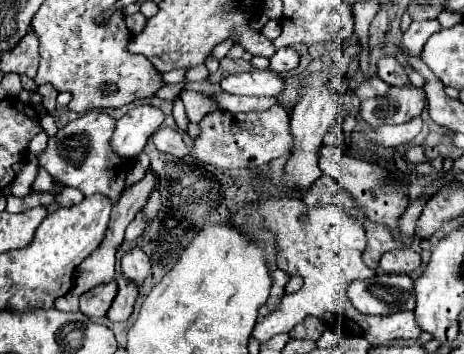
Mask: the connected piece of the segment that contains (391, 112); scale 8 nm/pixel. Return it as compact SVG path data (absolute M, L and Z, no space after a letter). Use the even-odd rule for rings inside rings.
M392 88L386 96L366 98L360 102L360 116L370 128L384 124L402 124L420 116L424 108L422 88Z

